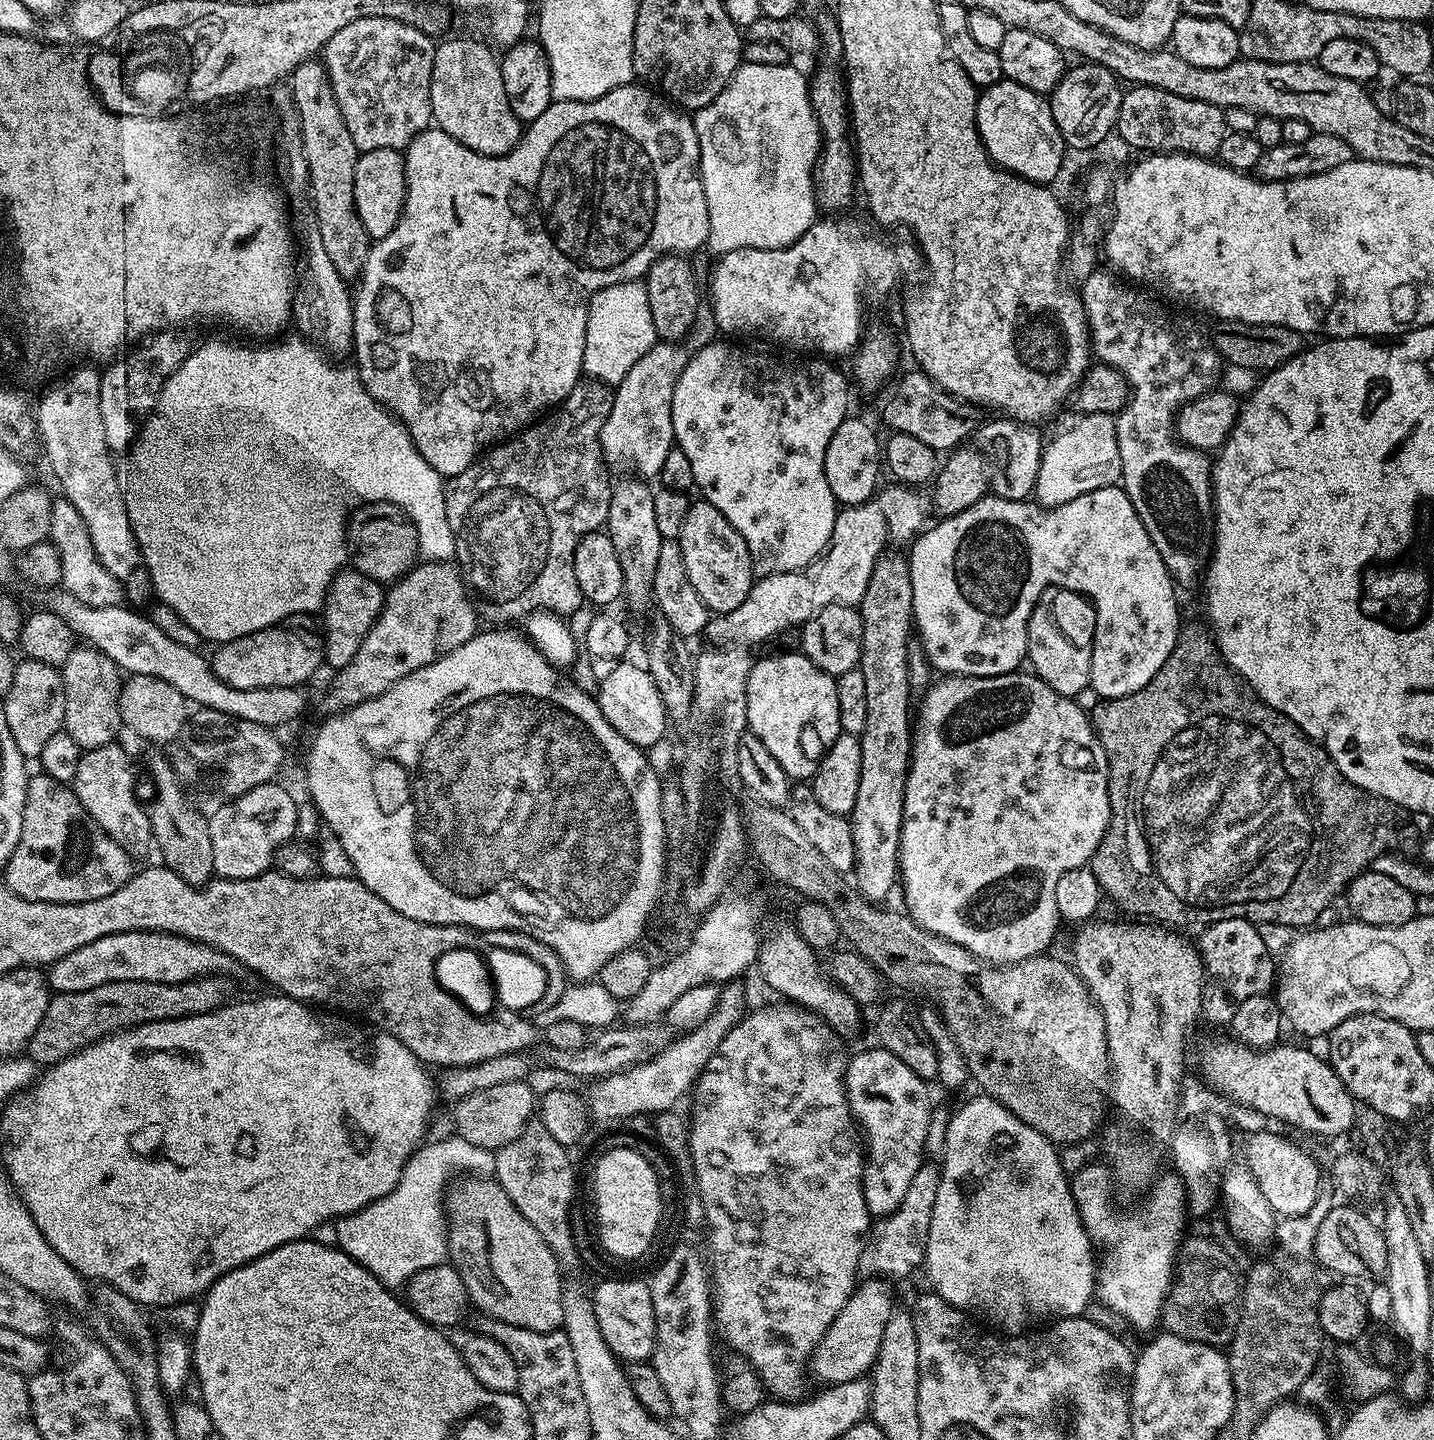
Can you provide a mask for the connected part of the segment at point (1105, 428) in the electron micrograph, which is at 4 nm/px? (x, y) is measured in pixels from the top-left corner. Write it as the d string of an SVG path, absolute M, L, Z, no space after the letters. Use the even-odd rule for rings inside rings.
M1111 412L1081 415L1077 424L1069 426L1044 445L1036 479L1035 503L1041 508L1062 506L1090 490L1111 488L1120 480L1118 430Z

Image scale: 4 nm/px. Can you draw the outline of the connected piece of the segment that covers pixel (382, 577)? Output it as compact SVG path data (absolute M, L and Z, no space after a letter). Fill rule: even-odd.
M361 503L349 515L346 543L351 567L357 568L371 580L395 582L411 570L420 556L420 539L411 516L393 504Z

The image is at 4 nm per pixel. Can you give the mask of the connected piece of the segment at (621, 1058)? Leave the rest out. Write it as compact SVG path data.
M622 1024L599 1031L591 1041L583 1044L578 1050L561 1050L558 1046L538 1040L528 1052L537 1065L574 1074L578 1080L584 1080L584 1078L596 1080L601 1076L609 1076L612 1073L621 1072L622 1069L628 1069L632 1065L648 1061L672 1043L673 1039L674 1034L666 1024L647 1024L636 1027Z

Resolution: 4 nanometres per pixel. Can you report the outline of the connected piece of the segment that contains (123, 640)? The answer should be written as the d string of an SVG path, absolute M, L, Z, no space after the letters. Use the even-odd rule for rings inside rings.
M52 590L45 596L48 597L43 607L58 614L58 618L62 618L62 622L66 622L66 626L70 626L70 630L81 641L106 654L106 658L114 661L121 673L158 678L174 686L174 690L178 690L178 694L182 694L189 705L218 710L222 714L234 714L234 718L246 718L246 722L258 722L258 726L273 730L279 729L279 724L298 719L304 712L303 687L274 686L238 690L234 686L226 686L226 682L214 674L207 655L199 656L201 653L197 649L174 642L174 638L154 626L151 615L144 613L143 616L140 613L143 611L128 606L86 606L86 602L78 602L74 594L63 590Z

